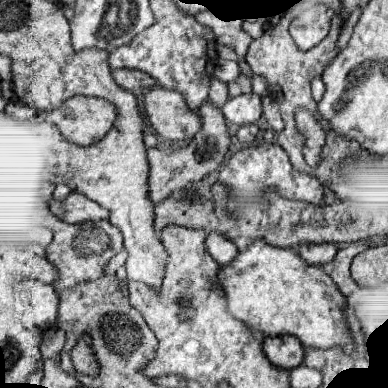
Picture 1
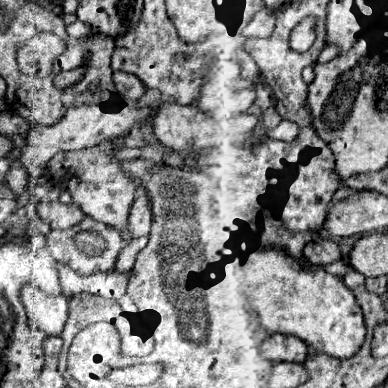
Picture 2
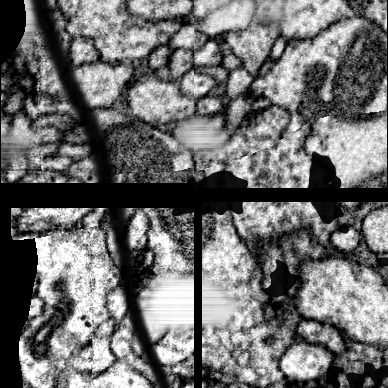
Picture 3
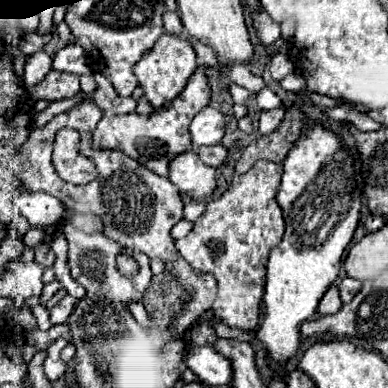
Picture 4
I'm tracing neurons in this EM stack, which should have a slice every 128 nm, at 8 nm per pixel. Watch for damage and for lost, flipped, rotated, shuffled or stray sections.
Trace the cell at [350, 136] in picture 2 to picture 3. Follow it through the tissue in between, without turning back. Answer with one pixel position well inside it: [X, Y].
[338, 84]

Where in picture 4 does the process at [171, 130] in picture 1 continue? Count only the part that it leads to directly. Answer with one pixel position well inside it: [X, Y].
[186, 172]

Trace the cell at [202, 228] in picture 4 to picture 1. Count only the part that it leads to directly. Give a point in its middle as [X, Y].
[251, 171]

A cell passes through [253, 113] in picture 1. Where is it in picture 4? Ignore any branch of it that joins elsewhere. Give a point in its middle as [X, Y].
[206, 130]

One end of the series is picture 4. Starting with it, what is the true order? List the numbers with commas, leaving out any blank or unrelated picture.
4, 3, 2, 1

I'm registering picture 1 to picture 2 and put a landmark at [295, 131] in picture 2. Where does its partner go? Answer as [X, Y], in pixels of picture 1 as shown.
[296, 138]

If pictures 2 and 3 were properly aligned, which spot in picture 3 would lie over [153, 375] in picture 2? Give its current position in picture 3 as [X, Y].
[176, 359]

